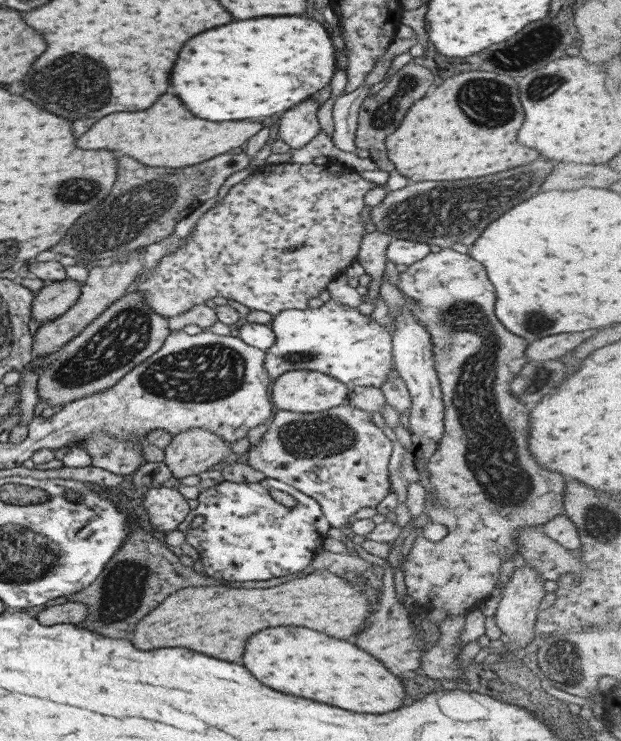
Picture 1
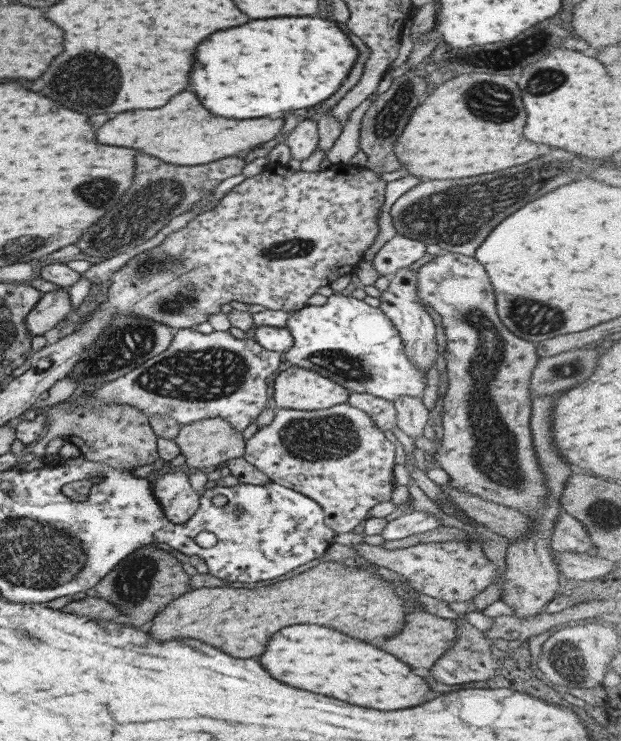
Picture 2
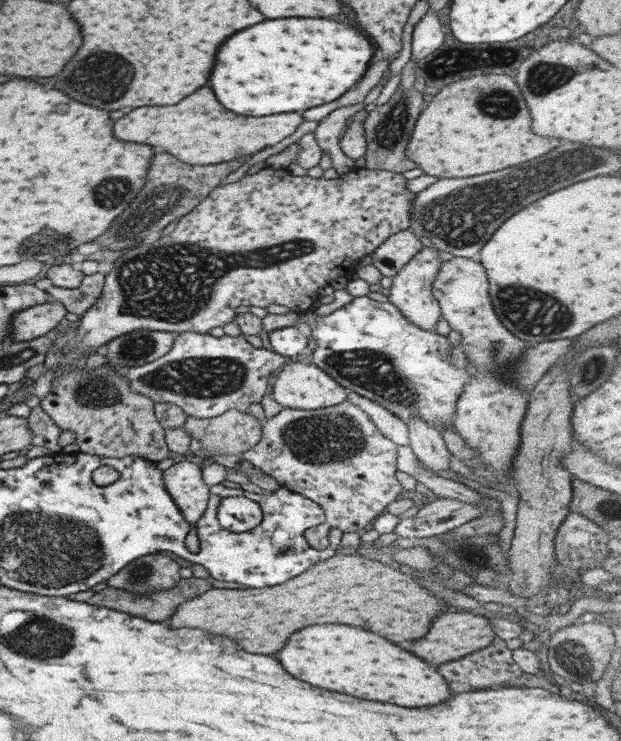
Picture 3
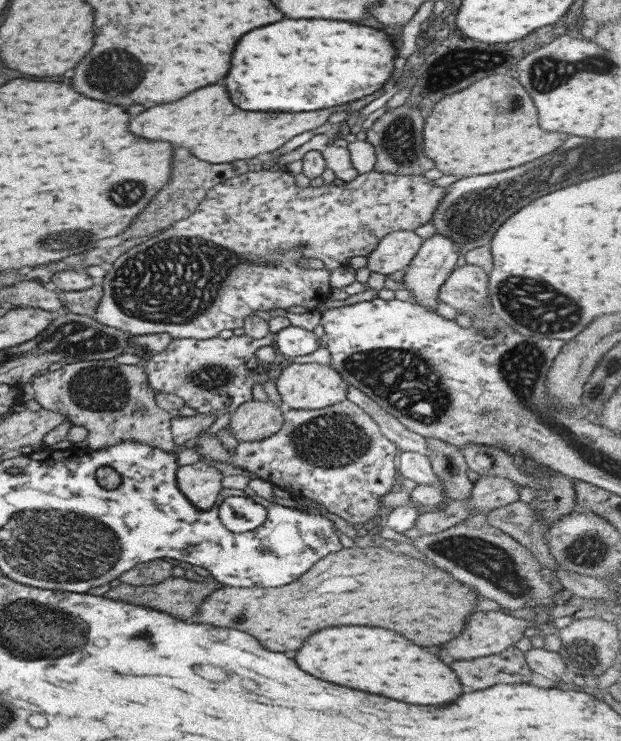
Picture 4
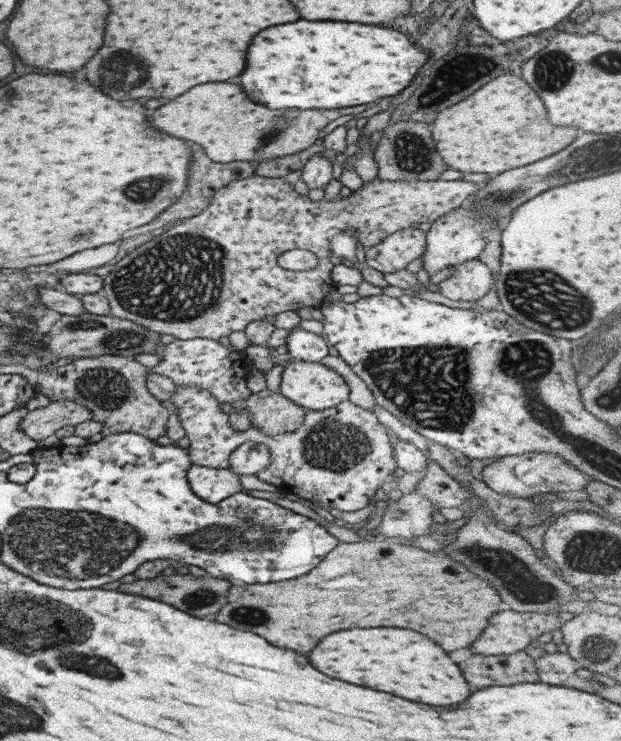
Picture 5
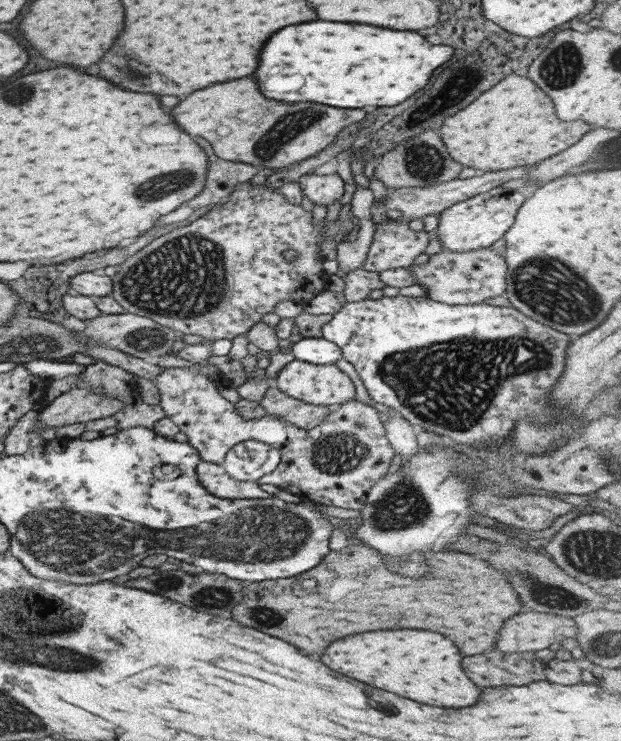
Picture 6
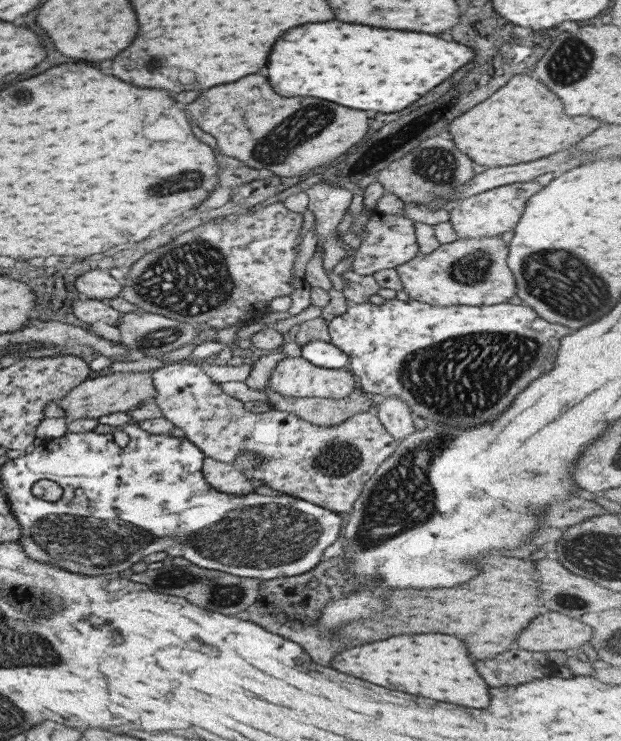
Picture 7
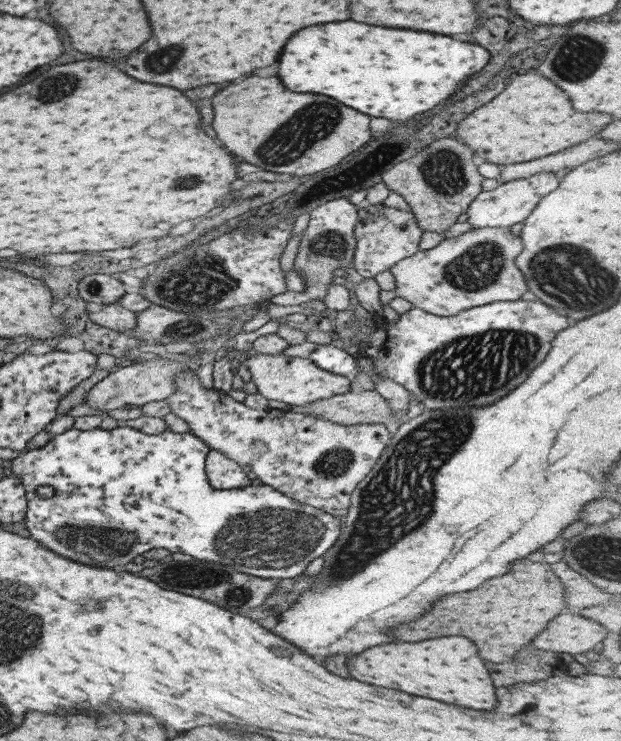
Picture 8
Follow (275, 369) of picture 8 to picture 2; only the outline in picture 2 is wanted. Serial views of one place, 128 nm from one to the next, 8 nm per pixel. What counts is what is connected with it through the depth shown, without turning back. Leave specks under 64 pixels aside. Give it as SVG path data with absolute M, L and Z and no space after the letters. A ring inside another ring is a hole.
M292 365L274 380L278 409L315 411L346 403L350 392L313 370Z

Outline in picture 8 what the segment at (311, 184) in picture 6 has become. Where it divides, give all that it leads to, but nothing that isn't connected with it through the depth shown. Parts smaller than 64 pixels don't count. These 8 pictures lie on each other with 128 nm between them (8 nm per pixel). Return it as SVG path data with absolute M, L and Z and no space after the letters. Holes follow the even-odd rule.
M336 198L326 204L322 204L310 212L310 221L306 226L306 232L302 235L298 254L294 260L296 272L300 272L306 289L304 292L287 290L281 295L271 298L271 302L282 306L304 305L310 300L324 300L328 294L328 286L339 280L334 276L334 270L353 266L356 251L356 239L354 226L359 221L360 212L350 203L349 199Z

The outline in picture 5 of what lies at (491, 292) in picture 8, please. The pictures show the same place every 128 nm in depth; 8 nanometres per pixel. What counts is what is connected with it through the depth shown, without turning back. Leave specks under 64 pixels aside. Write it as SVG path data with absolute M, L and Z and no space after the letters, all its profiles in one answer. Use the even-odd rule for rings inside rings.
M468 260L455 267L454 273L437 285L442 296L450 300L472 302L488 294L494 284L494 276L484 262Z

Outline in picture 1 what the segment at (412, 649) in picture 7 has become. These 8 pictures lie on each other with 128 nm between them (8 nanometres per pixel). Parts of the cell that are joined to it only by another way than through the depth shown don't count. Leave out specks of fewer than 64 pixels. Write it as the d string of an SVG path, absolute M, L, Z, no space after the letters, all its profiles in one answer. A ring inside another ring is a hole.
M280 626L254 634L246 646L244 666L260 682L278 692L312 698L354 712L392 712L404 706L406 688L402 680L390 674L372 654L366 654L350 642L300 626Z

